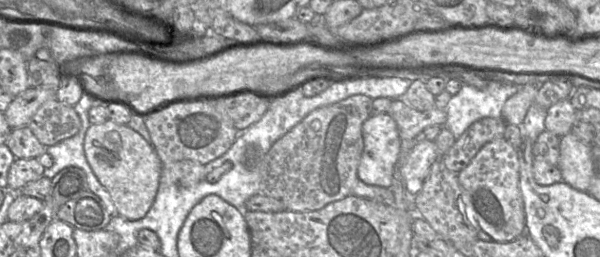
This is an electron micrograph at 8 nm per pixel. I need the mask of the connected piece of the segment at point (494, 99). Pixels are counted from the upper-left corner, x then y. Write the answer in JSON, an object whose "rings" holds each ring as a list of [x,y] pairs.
{"rings":[[[488,81],[484,89],[463,85],[446,107],[447,120],[442,127],[450,130],[455,139],[458,139],[478,120],[485,117],[500,118],[504,103],[519,88],[520,86],[496,81]]]}

